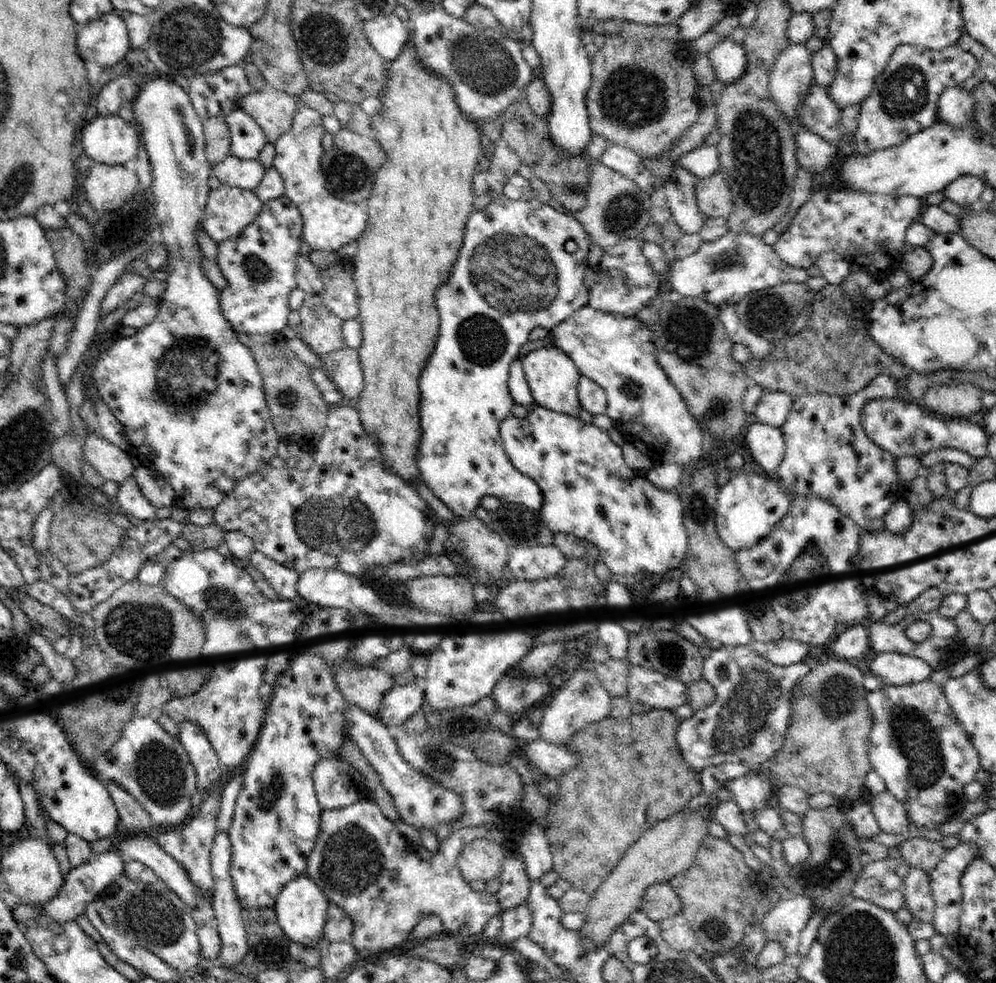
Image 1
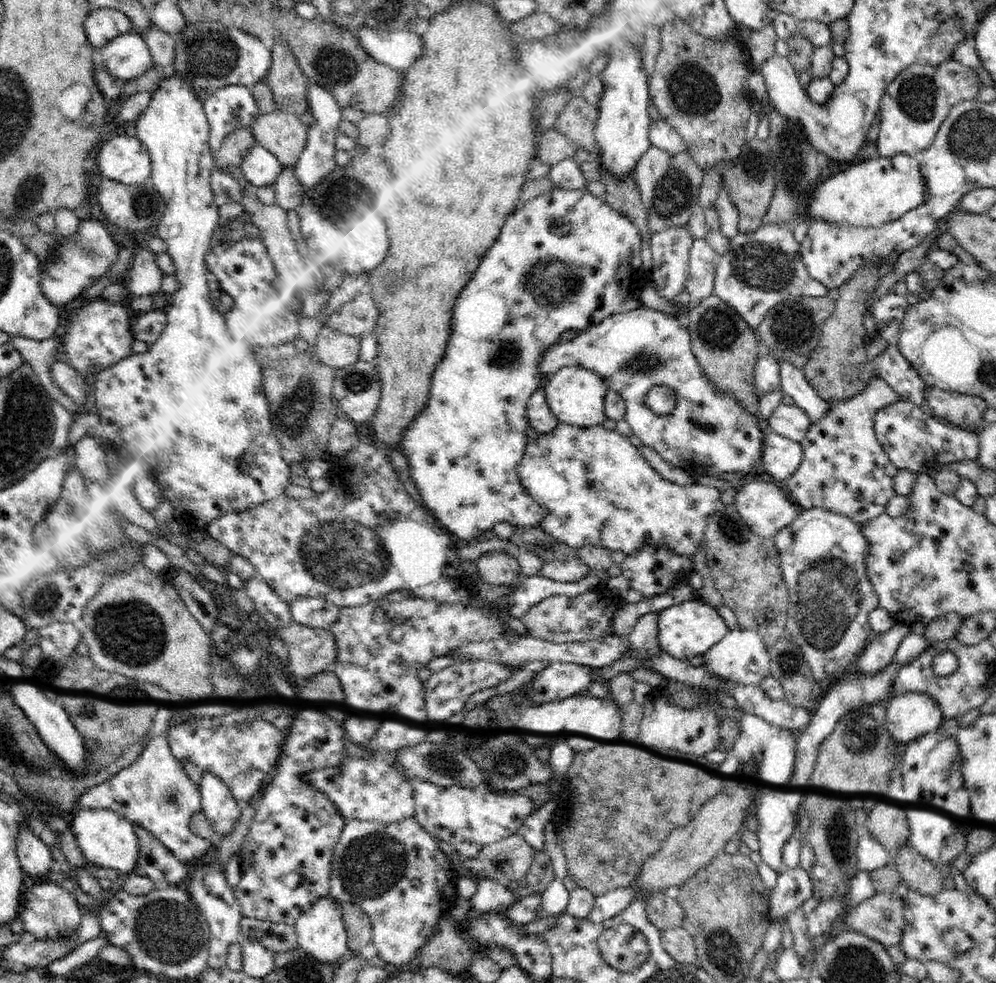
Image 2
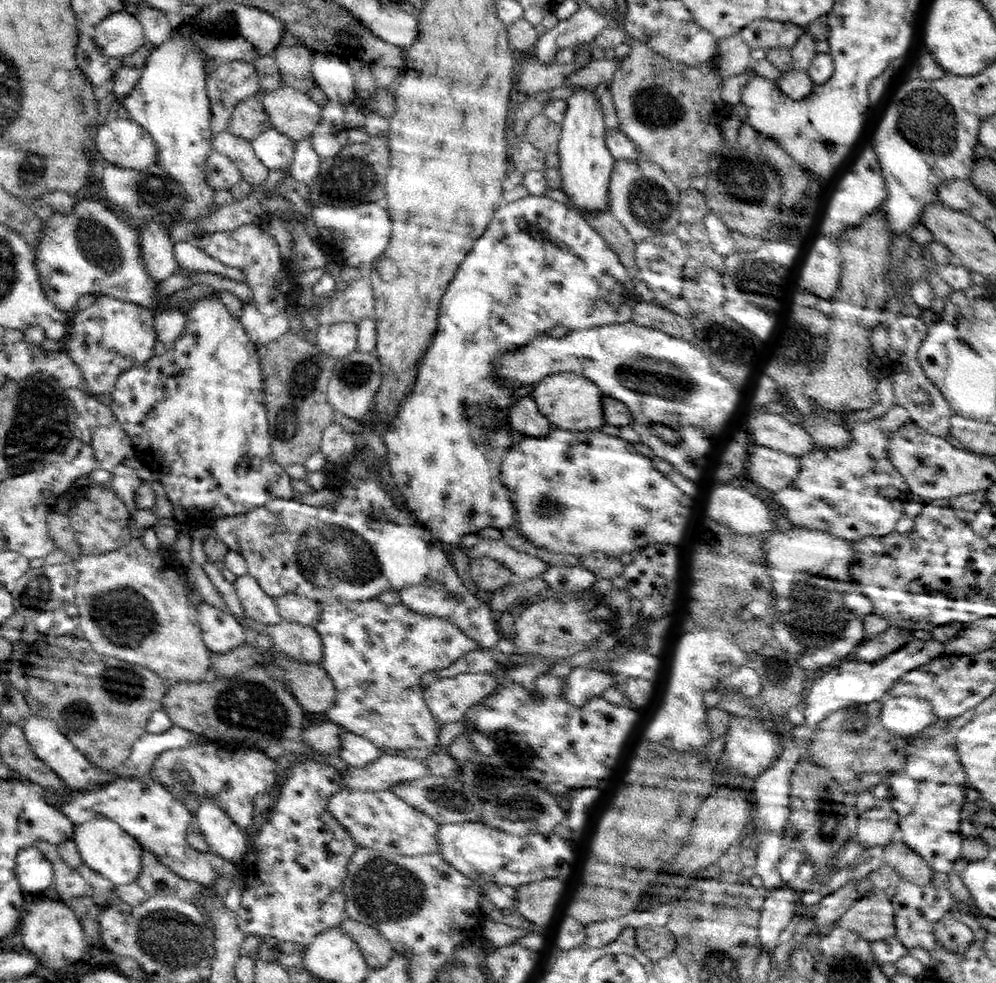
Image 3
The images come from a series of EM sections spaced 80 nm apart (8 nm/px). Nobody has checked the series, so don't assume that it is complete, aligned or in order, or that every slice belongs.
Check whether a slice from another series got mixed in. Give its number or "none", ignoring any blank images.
none

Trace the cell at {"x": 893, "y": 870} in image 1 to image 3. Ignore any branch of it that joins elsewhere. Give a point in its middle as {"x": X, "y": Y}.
{"x": 873, "y": 917}

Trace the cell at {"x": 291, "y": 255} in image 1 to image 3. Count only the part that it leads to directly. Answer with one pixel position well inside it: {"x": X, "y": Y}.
{"x": 275, "y": 291}

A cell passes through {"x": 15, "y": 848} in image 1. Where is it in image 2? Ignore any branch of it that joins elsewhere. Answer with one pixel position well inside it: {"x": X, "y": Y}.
{"x": 48, "y": 913}

